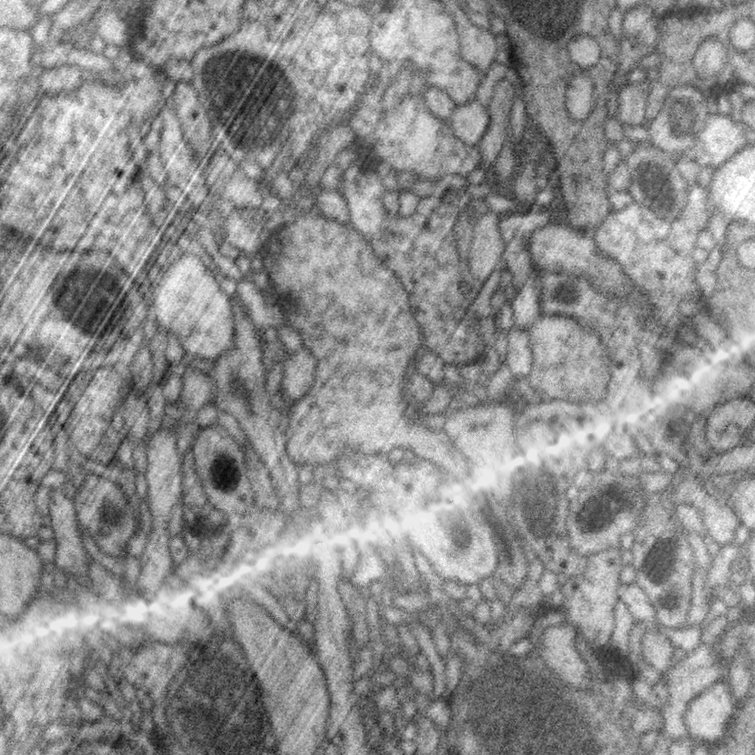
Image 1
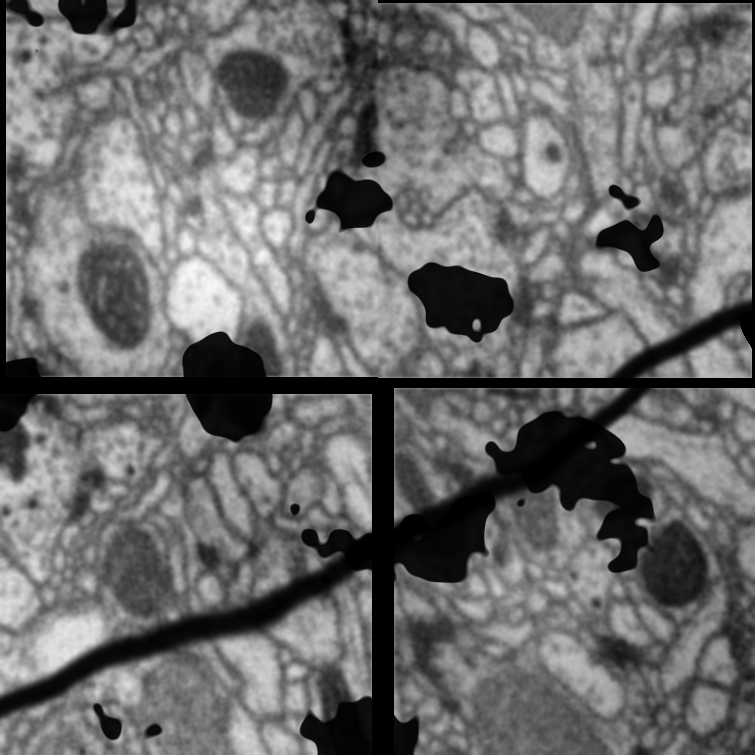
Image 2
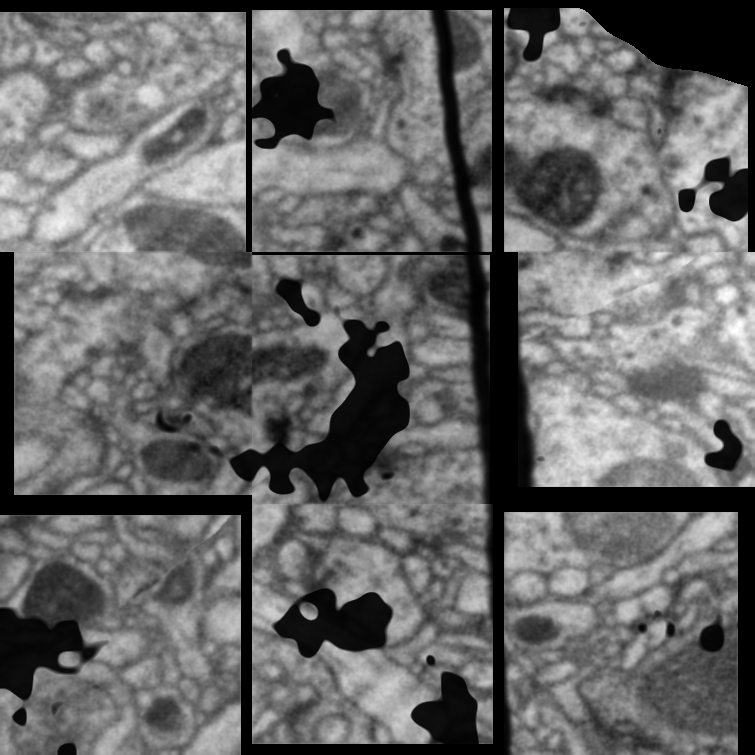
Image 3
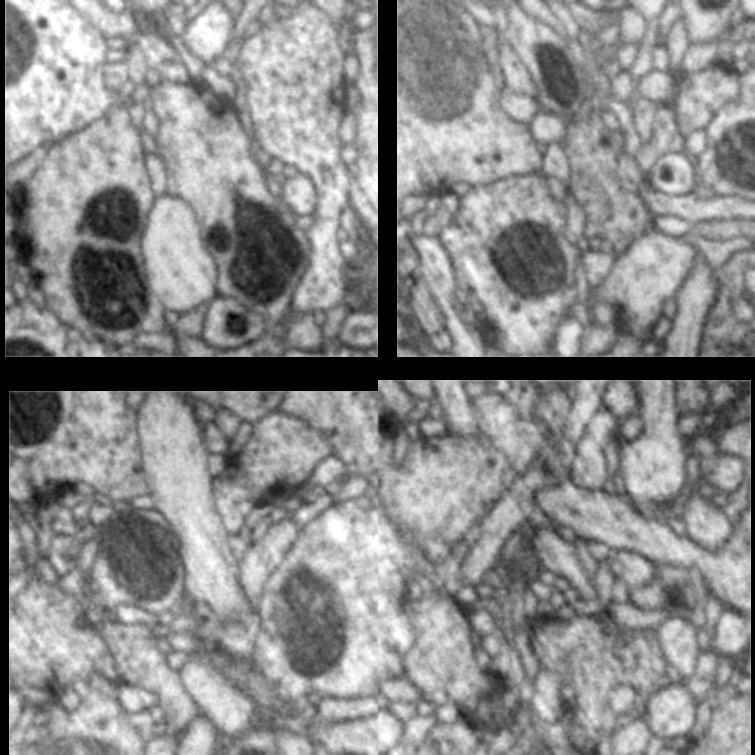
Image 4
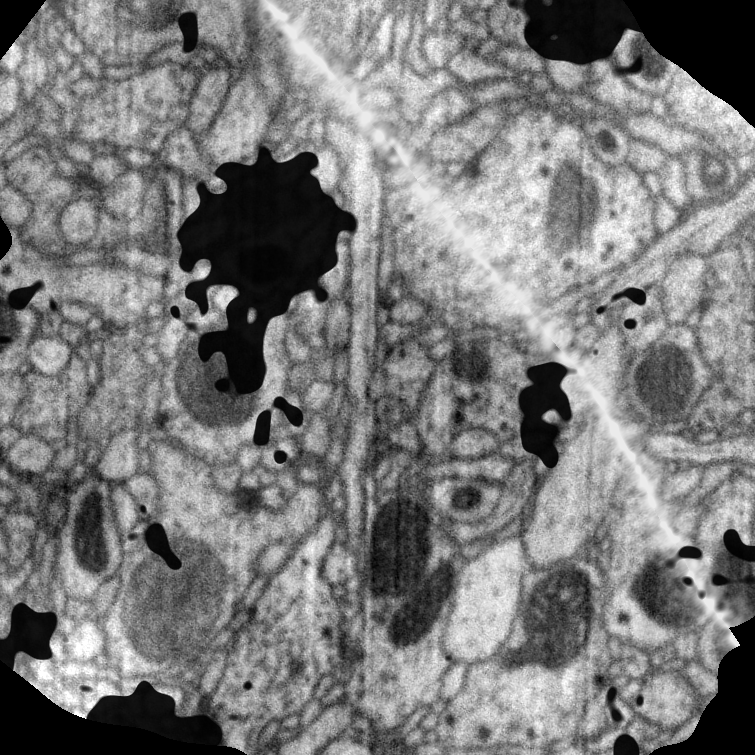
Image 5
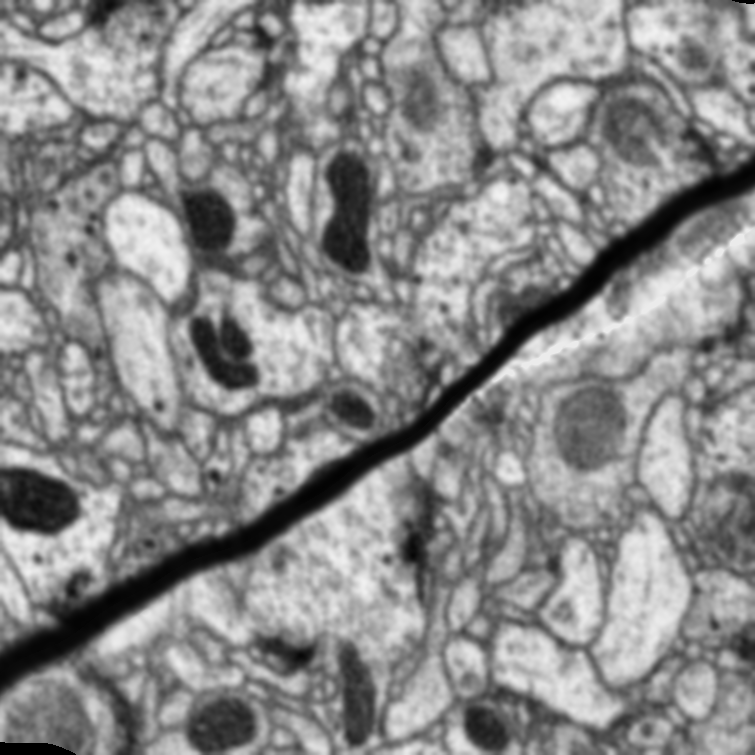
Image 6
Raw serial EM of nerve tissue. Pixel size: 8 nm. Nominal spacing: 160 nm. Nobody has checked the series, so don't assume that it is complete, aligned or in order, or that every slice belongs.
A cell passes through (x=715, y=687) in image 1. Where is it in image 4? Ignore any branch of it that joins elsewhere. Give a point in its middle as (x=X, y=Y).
(x=671, y=713)

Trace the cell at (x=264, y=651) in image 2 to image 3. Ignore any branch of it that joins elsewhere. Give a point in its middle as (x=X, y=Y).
(x=240, y=171)

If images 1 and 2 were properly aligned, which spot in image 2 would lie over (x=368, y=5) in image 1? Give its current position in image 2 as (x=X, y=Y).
(x=378, y=9)

